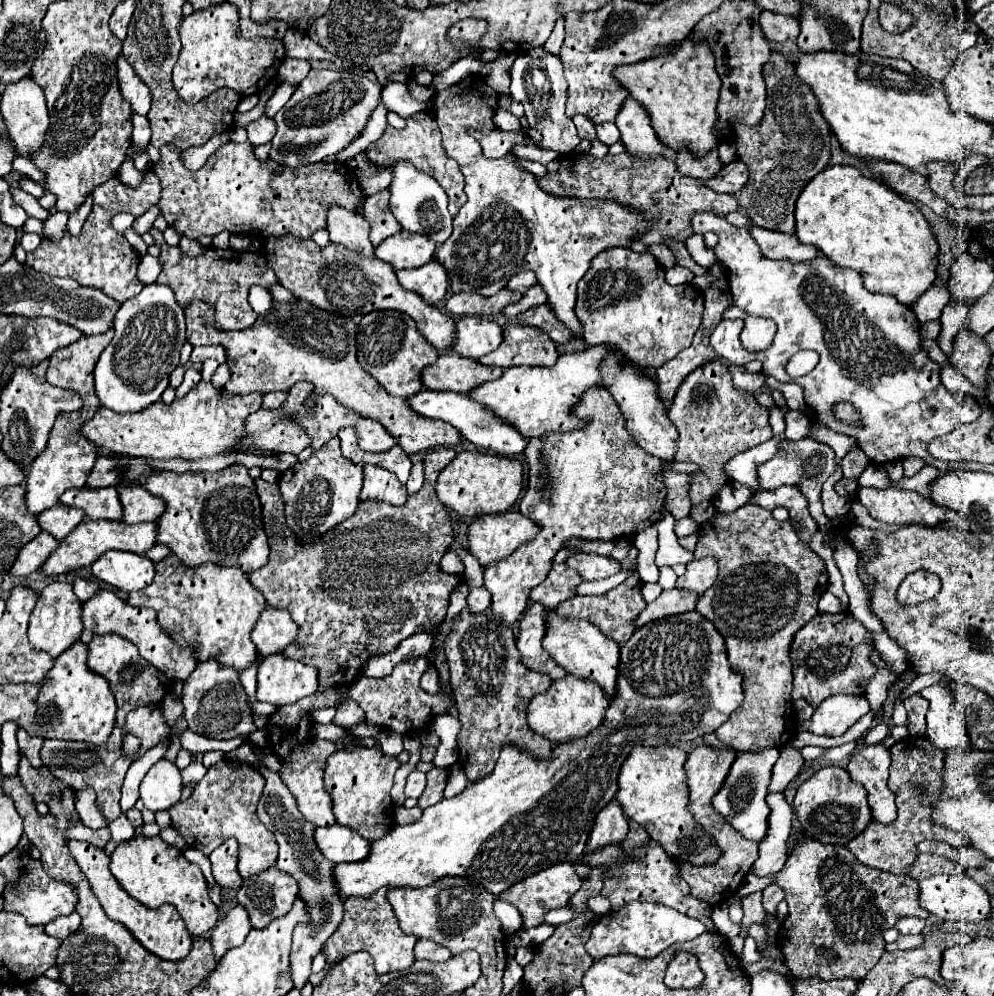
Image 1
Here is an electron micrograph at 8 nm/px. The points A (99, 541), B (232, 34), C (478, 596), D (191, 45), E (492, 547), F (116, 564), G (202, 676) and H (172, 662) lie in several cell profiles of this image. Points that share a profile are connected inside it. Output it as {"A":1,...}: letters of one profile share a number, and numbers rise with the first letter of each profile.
{"A":1,"B":2,"C":3,"D":2,"E":4,"F":5,"G":6,"H":7}

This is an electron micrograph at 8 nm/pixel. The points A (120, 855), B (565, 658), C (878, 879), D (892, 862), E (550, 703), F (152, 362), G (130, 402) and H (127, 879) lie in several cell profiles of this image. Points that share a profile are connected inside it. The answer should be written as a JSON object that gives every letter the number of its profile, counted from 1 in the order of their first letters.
{"A":1,"B":2,"C":3,"D":4,"E":5,"F":6,"G":6,"H":1}

